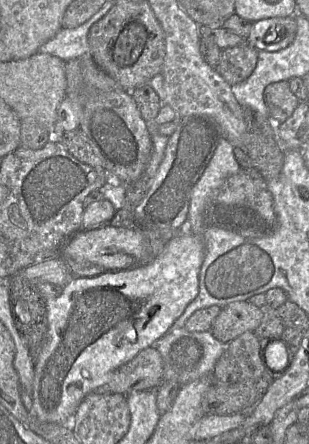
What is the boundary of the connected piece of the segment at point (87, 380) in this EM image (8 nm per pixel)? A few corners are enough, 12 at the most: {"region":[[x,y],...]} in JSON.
{"region":[[200,234],[45,299],[32,412],[81,400],[199,293]]}

